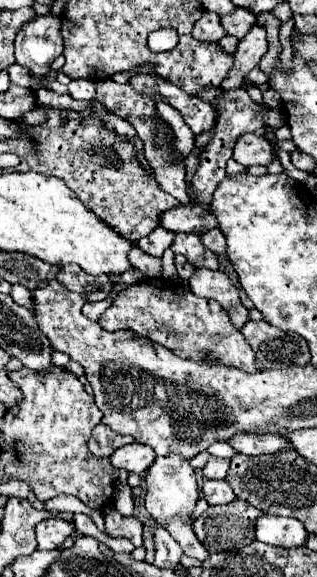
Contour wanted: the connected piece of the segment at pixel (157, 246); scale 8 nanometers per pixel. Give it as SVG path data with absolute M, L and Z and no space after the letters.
M156 226L148 236L144 236L142 240L138 240L138 248L142 248L146 254L162 256L162 252L164 252L166 248L170 248L174 236L176 236L176 234L166 232L162 226Z

